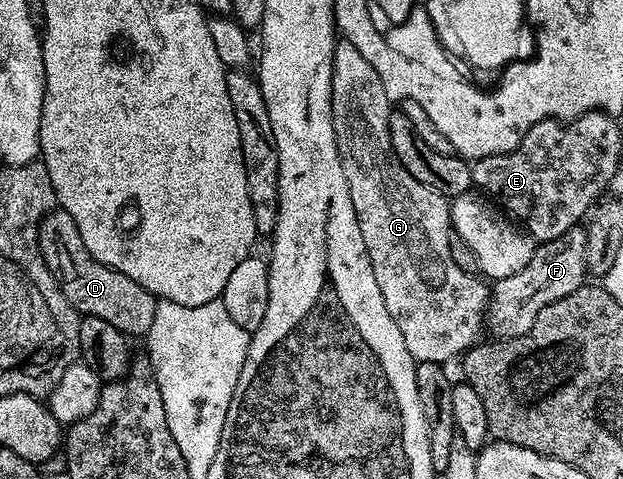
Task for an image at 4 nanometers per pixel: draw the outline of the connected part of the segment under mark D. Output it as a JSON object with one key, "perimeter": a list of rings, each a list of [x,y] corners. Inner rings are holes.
{"perimeter":[[[60,206],[48,212],[39,225],[39,244],[45,265],[49,267],[49,273],[56,278],[67,302],[71,302],[71,306],[78,314],[103,318],[103,322],[111,322],[111,326],[115,326],[117,332],[129,338],[132,336],[144,337],[148,334],[151,330],[151,322],[155,318],[158,297],[153,296],[143,286],[139,286],[139,282],[127,278],[127,274],[119,274],[119,270],[99,262],[99,258],[95,258],[91,254],[91,250],[87,250],[87,246],[83,246],[83,238],[79,235],[79,226],[75,226],[75,218],[71,218],[71,214],[67,214]]]}

